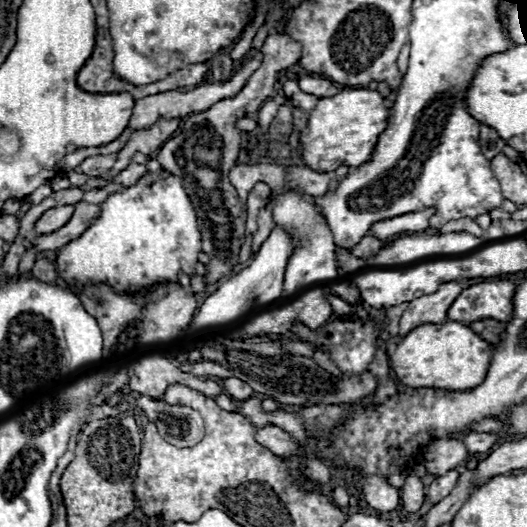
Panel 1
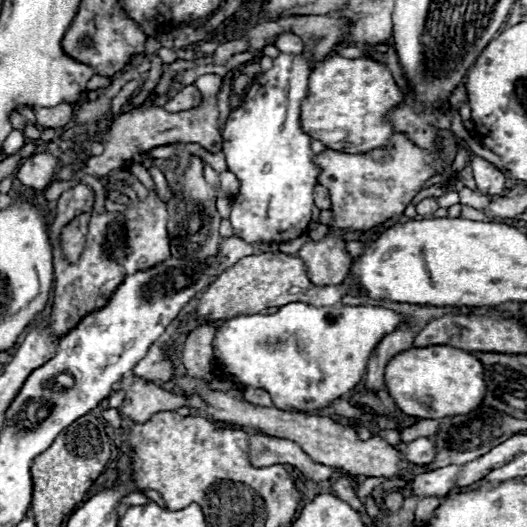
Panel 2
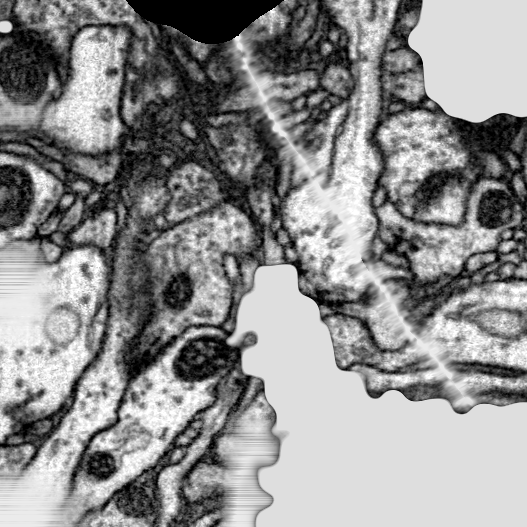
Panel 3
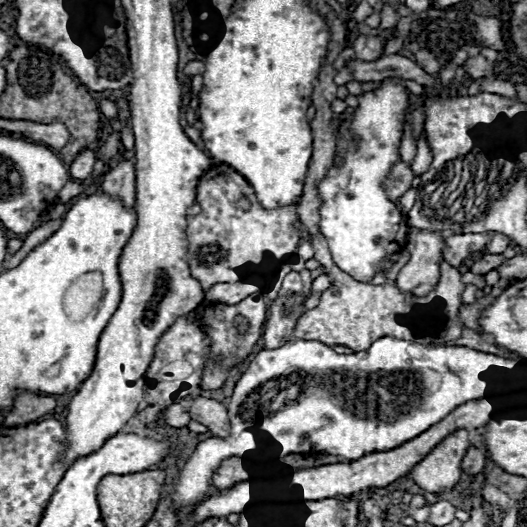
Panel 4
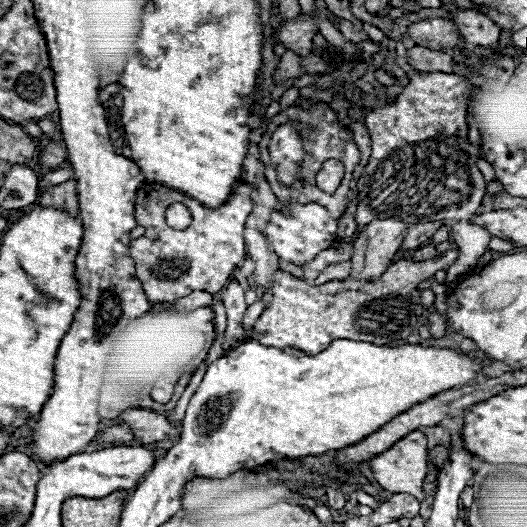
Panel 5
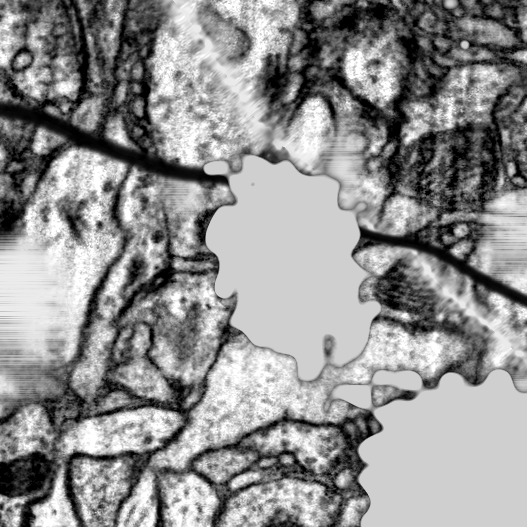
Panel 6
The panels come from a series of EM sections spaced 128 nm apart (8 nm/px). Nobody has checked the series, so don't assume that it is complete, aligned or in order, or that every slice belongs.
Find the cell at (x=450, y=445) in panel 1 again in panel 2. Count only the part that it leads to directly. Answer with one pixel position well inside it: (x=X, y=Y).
(x=333, y=445)

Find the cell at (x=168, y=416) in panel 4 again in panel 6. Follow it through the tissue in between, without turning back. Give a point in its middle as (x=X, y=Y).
(x=118, y=400)

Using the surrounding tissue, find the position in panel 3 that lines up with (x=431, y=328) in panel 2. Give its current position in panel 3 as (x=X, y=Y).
(x=475, y=388)

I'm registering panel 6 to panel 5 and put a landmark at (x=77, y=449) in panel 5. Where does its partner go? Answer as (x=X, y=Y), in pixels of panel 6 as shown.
(x=93, y=409)

